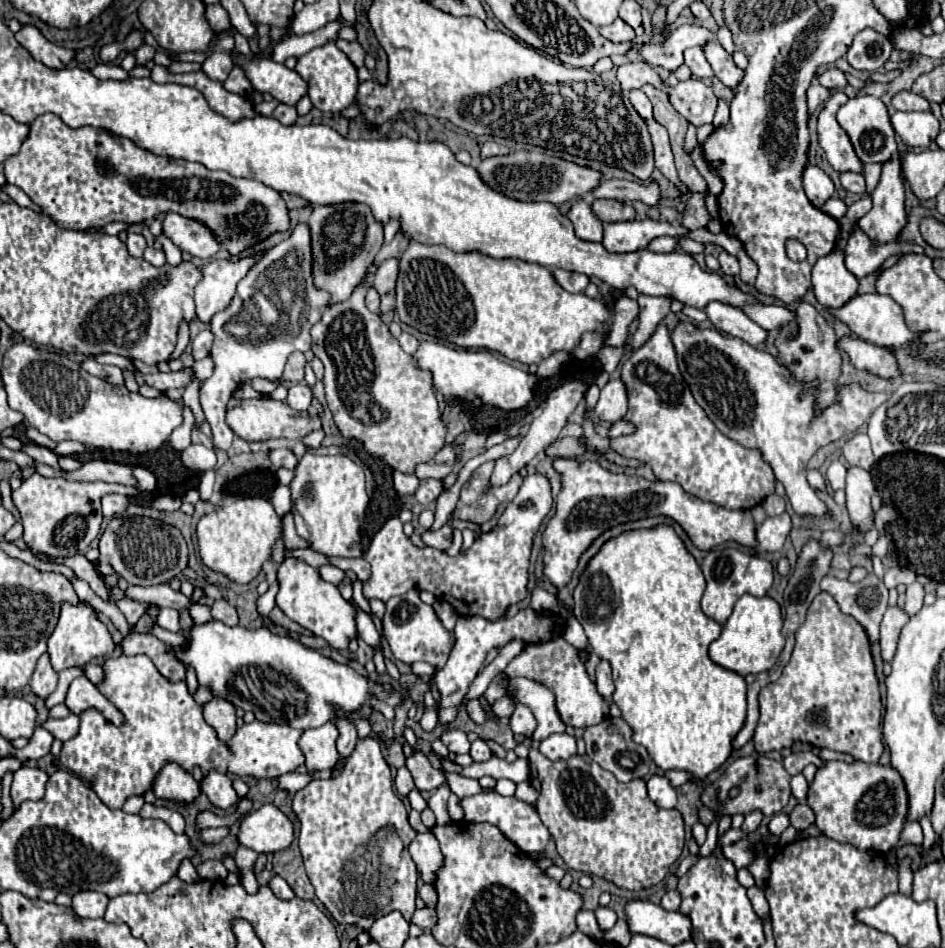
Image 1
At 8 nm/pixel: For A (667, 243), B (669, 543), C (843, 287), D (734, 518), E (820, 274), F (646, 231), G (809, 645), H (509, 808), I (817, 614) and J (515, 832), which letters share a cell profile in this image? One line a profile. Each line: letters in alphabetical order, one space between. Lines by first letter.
A
B
C E
D
F
G I
H J

